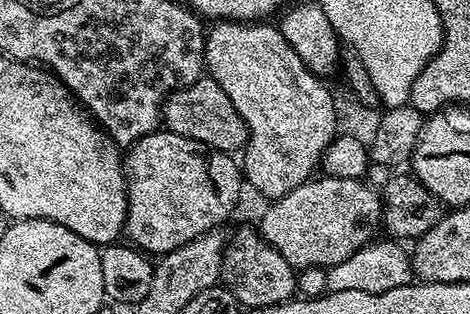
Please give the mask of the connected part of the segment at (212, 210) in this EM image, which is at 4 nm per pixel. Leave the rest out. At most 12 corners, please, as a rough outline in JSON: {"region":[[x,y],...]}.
{"region":[[157,129],[123,156],[126,235],[159,257],[240,199],[231,154]]}

